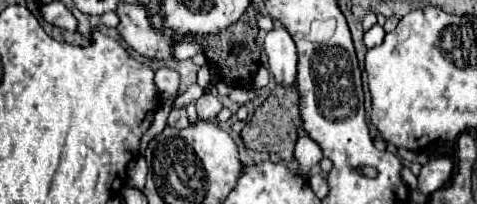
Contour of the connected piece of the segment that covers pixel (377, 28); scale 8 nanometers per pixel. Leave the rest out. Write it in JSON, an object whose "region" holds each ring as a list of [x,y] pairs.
{"region":[[[374,24],[370,30],[364,32],[364,46],[366,48],[374,48],[378,44],[382,44],[382,38],[384,38],[384,28],[380,24]]]}

